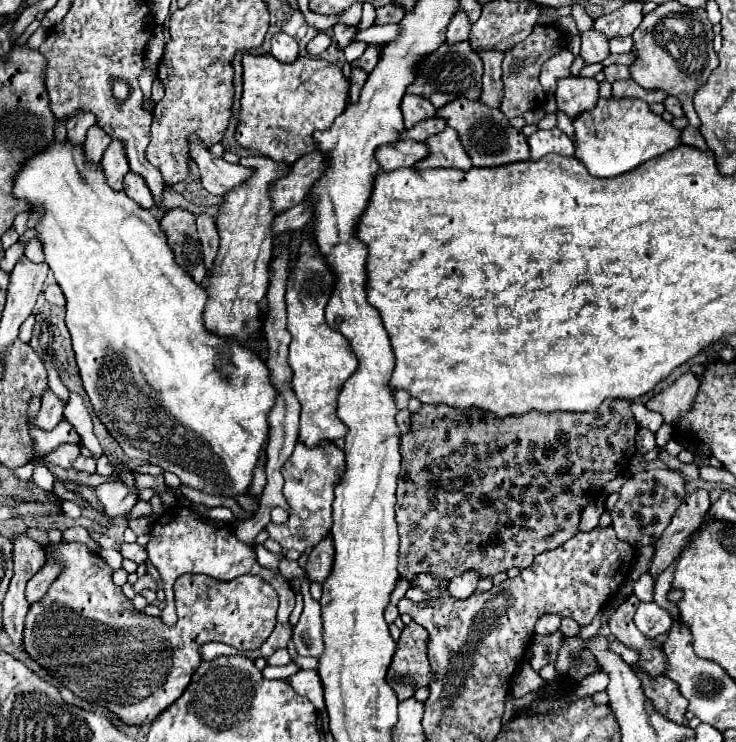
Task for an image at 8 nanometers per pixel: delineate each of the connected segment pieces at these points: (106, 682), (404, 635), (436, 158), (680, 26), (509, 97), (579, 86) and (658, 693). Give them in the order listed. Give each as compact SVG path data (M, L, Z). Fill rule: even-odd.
M61 540L59 544L47 544L45 550L47 554L57 554L63 570L49 586L47 594L37 604L29 606L23 632L23 636L27 638L27 652L63 686L85 700L109 708L125 724L139 726L145 722L153 722L185 692L191 676L201 664L199 648L205 642L217 640L239 650L257 650L275 628L279 598L275 596L273 588L259 576L247 574L231 582L219 582L203 574L183 574L175 582L179 620L175 626L163 626L163 620L159 616L147 616L135 610L133 602L121 592L119 586L113 584L113 570L99 554L91 552L85 544Z
M417 622L407 624L397 640L397 652L387 670L387 684L395 690L399 700L411 698L415 690L429 686L431 682L427 642L427 630ZM421 642L425 642L425 646Z
M445 128L441 134L431 136L427 140L427 146L431 148L429 156L425 160L421 160L419 164L415 164L415 168L423 170L423 168L459 168L459 170L471 170L471 158L467 156L467 152L463 152L459 134L453 128Z
M665 2L643 18L633 32L633 40L633 50L639 54L639 60L631 66L631 78L643 88L663 90L669 96L679 98L689 126L699 128L693 96L719 64L717 52L713 50L713 24L709 22L705 8L691 10L679 2Z
M537 24L533 28L533 32L529 34L527 40L519 42L517 46L509 48L505 52L505 60L503 60L503 84L505 84L505 96L501 100L501 112L507 118L515 118L515 116L523 116L529 110L537 110L543 106L545 102L545 92L539 84L539 72L545 60L549 60L551 56L555 56L557 52L563 50L563 46L567 44L567 38L555 28L555 26L543 26Z
M569 76L557 84L557 110L575 120L583 110L591 110L599 100L599 84L593 78Z
M637 674L643 682L645 696L651 700L655 712L663 714L667 720L689 726L689 720L685 718L687 712L687 700L681 696L679 688L675 688L675 682L667 680L667 676L659 676L657 680L649 680L643 674Z

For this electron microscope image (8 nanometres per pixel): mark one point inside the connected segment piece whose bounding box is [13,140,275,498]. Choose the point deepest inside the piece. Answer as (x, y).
(172, 394)

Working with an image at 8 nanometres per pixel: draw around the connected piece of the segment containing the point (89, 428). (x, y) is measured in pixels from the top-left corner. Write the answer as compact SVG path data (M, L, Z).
M71 392L69 404L65 408L65 420L75 428L75 432L81 436L81 444L87 446L93 454L95 460L99 460L103 456L103 448L99 444L99 440L93 434L93 424L91 424L91 416L87 412L85 402L81 400L79 394Z

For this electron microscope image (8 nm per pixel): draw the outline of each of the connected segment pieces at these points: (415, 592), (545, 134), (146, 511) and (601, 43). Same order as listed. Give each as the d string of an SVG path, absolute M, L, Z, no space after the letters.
M409 588L405 594L405 597L413 602L435 600L440 597L440 592L439 590L433 590L430 593L425 593L423 590L419 590L419 588Z
M559 128L537 130L527 140L529 140L529 148L531 148L531 158L533 160L539 160L539 158L543 158L543 156L547 156L551 152L561 154L561 156L573 156L575 154L573 142Z
M138 500L135 506L133 506L132 510L130 511L129 515L127 516L127 521L139 517L147 517L153 521L153 510L149 502Z
M587 30L581 34L581 58L585 64L597 64L603 62L611 52L609 52L609 40L597 30Z

